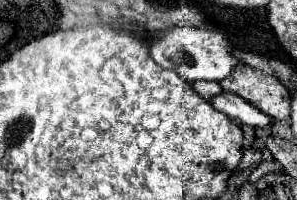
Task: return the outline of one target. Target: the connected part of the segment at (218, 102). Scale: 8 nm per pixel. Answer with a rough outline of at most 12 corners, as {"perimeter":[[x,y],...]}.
{"perimeter":[[221,92],[209,102],[219,112],[249,126],[271,124],[267,114],[237,94]]}

